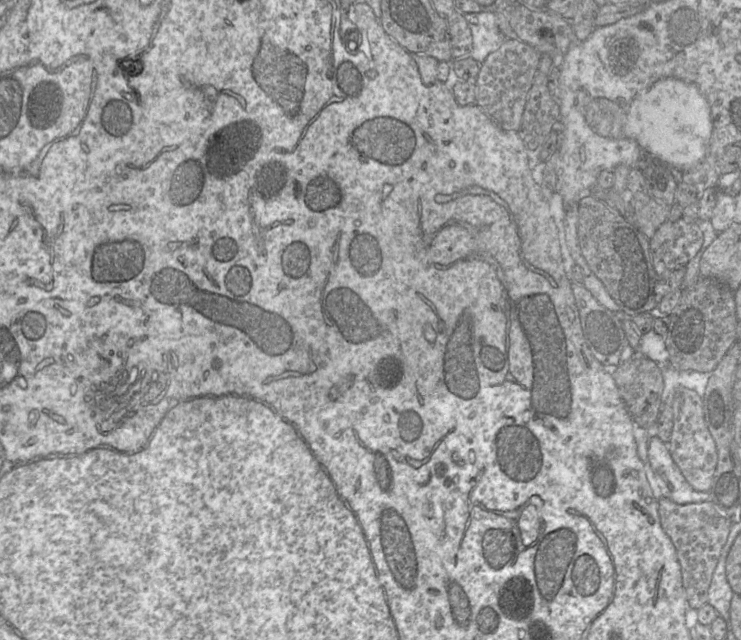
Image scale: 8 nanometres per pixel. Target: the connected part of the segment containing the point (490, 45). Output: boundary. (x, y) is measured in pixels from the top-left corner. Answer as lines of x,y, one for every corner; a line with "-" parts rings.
495,12
465,13
464,17
472,34
472,51
470,56
478,63
496,51
506,37
497,26

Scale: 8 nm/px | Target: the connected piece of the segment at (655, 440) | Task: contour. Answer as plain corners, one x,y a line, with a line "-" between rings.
657,436
649,439
648,459
663,497
669,498
677,504
710,501
709,492
697,491
687,482
672,459
667,445

